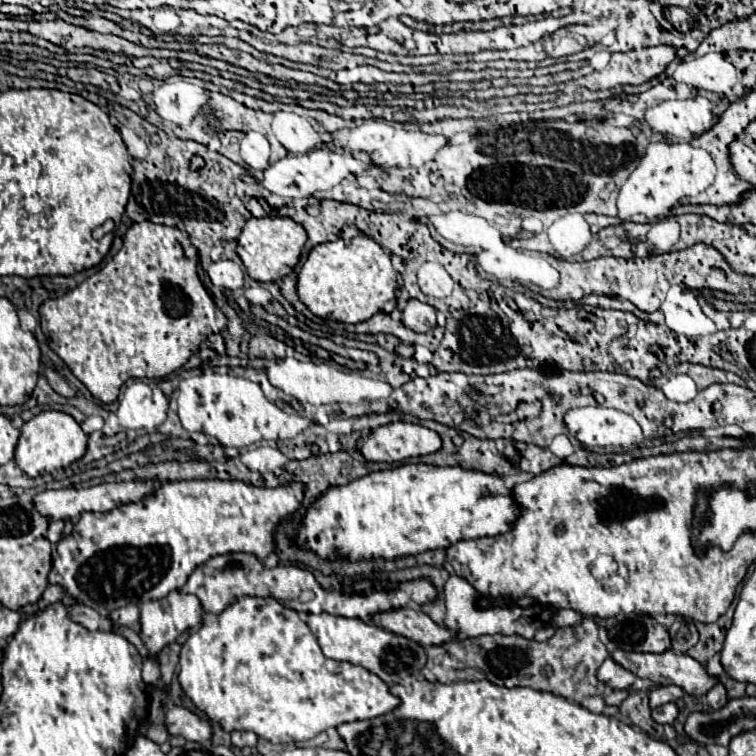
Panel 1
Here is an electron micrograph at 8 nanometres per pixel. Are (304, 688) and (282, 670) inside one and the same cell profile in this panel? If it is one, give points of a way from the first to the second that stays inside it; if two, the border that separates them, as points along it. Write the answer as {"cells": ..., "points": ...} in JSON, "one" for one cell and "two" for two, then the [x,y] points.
{"cells":"one","points":[[296,681]]}

